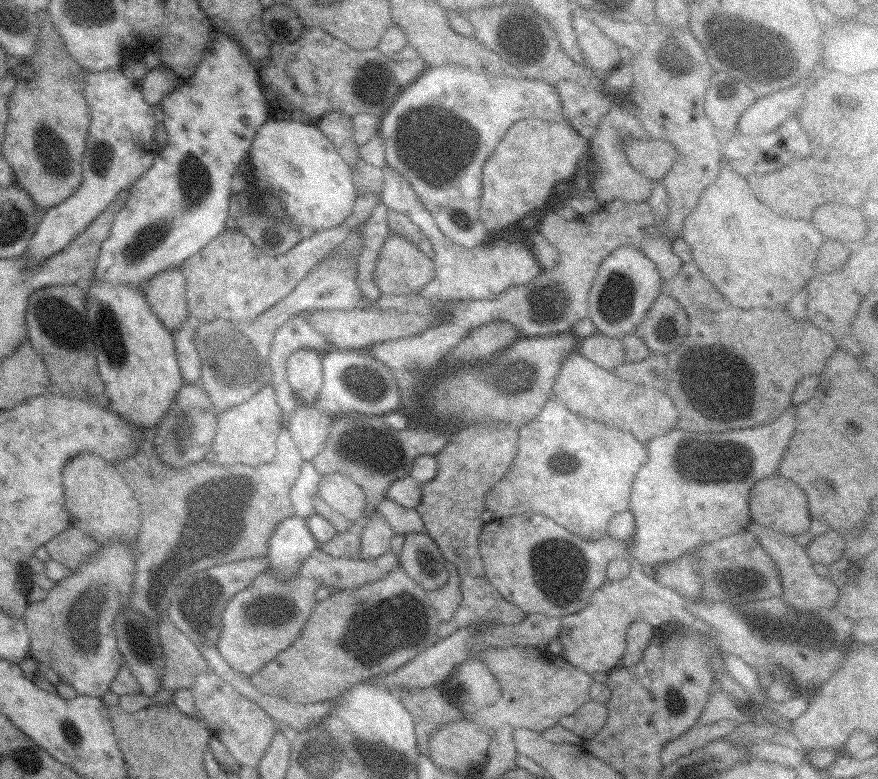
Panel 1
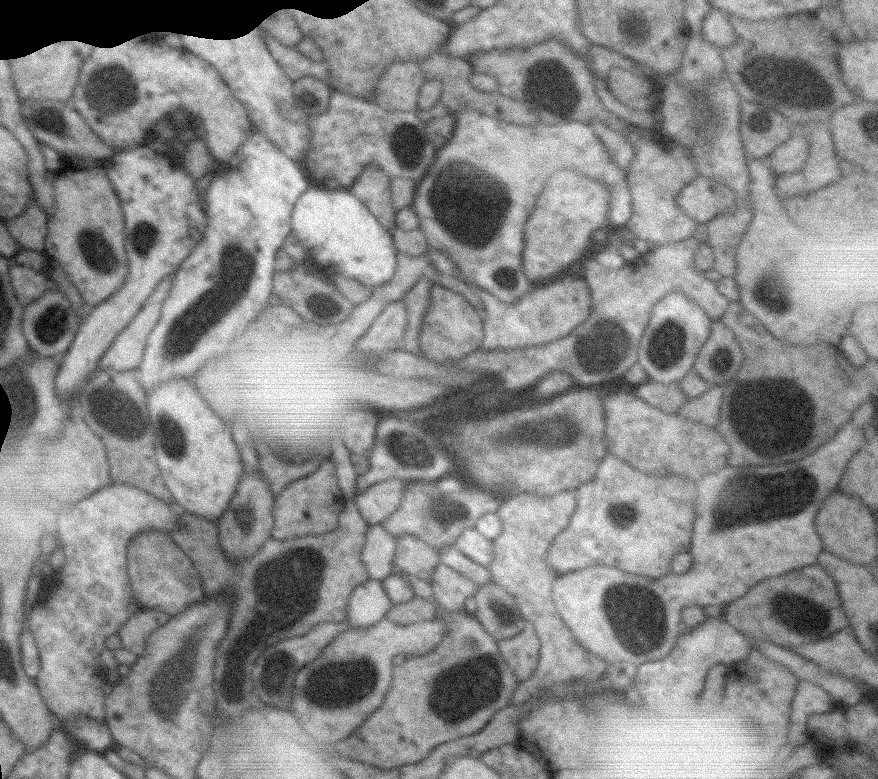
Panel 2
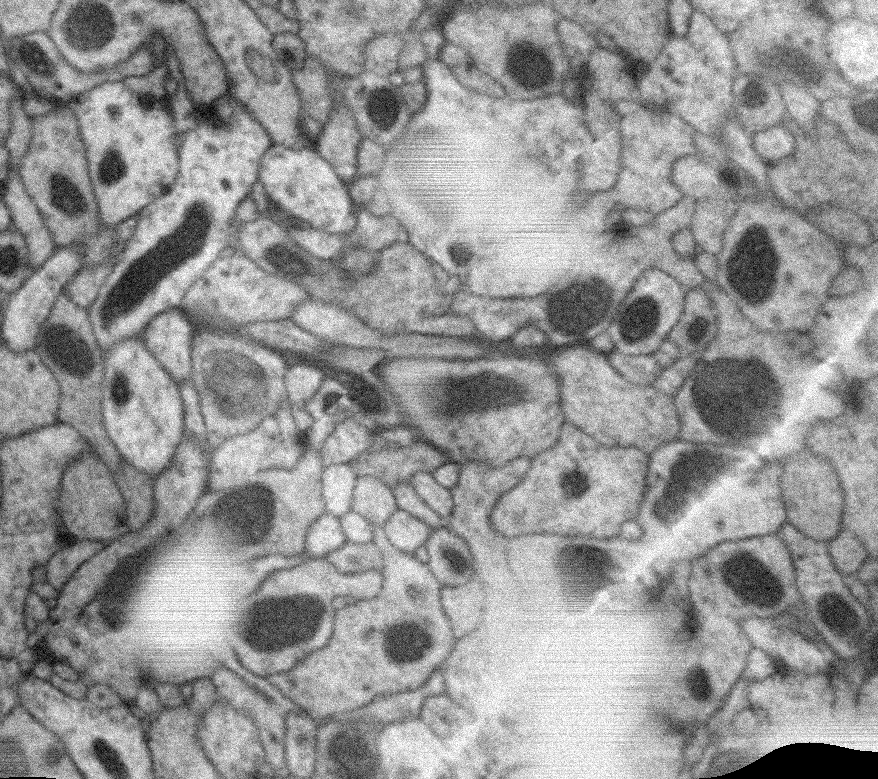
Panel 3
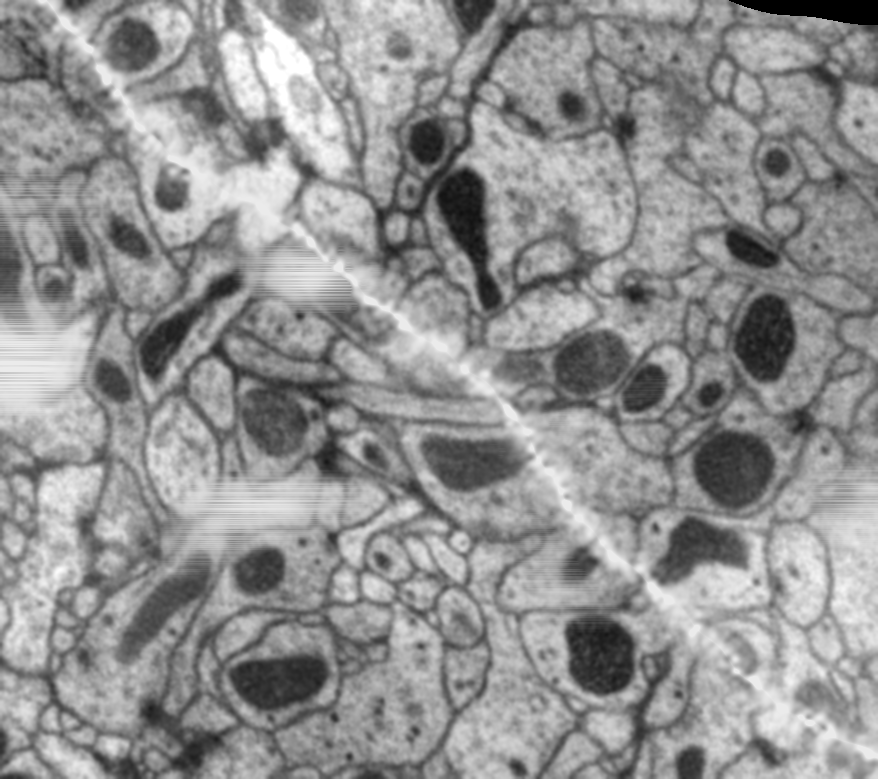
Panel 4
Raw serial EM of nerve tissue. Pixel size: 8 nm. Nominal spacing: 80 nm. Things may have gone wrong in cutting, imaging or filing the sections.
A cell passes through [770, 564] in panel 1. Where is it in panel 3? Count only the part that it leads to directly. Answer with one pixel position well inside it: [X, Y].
[754, 578]

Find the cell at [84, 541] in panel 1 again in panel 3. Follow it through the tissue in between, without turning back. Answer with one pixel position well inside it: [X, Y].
[63, 565]

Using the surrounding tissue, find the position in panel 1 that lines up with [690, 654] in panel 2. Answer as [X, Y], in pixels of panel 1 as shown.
[614, 613]

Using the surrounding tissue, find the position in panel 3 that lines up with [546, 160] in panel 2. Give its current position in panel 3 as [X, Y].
[516, 136]

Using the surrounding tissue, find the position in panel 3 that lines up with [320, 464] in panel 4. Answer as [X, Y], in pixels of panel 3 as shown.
[284, 423]

